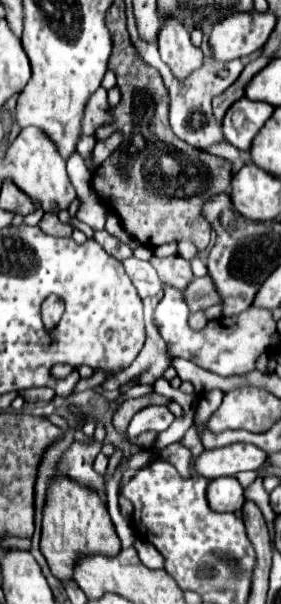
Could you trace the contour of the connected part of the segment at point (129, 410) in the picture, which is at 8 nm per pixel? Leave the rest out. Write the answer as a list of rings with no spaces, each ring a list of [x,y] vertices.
[[[152,392],[152,394],[148,394],[148,396],[142,396],[142,398],[130,398],[130,400],[126,400],[126,402],[122,402],[122,404],[118,406],[118,410],[114,412],[112,424],[114,424],[114,428],[116,428],[120,434],[126,434],[126,428],[128,428],[132,416],[134,416],[138,410],[142,410],[142,408],[146,408],[146,406],[152,406],[152,404],[164,404],[164,406],[166,406],[168,402],[170,402],[168,398],[164,398],[164,396],[156,394],[156,392]]]

